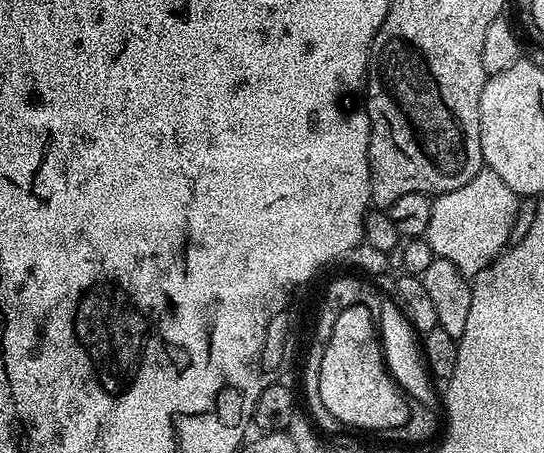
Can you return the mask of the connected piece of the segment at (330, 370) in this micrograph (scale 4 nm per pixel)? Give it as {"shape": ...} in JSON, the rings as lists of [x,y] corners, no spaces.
{"shape":[[[362,303],[338,313],[334,333],[326,337],[322,348],[319,394],[326,409],[334,413],[345,428],[357,427],[371,433],[376,427],[392,427],[392,423],[404,419],[404,399],[396,395],[396,387],[388,383],[388,375],[384,375],[384,367],[380,367],[380,351],[376,351],[376,339],[372,339],[372,319],[368,319],[368,311],[363,311]]]}

